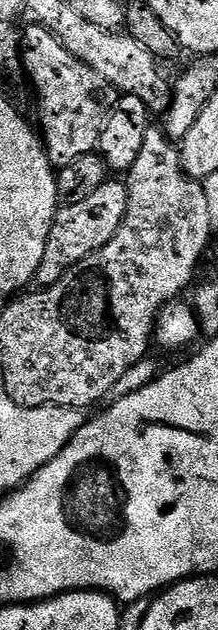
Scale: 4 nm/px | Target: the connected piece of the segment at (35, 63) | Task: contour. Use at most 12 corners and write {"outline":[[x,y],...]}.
{"outline":[[27,24],[20,45],[38,92],[40,137],[61,167],[95,152],[120,96]]}

